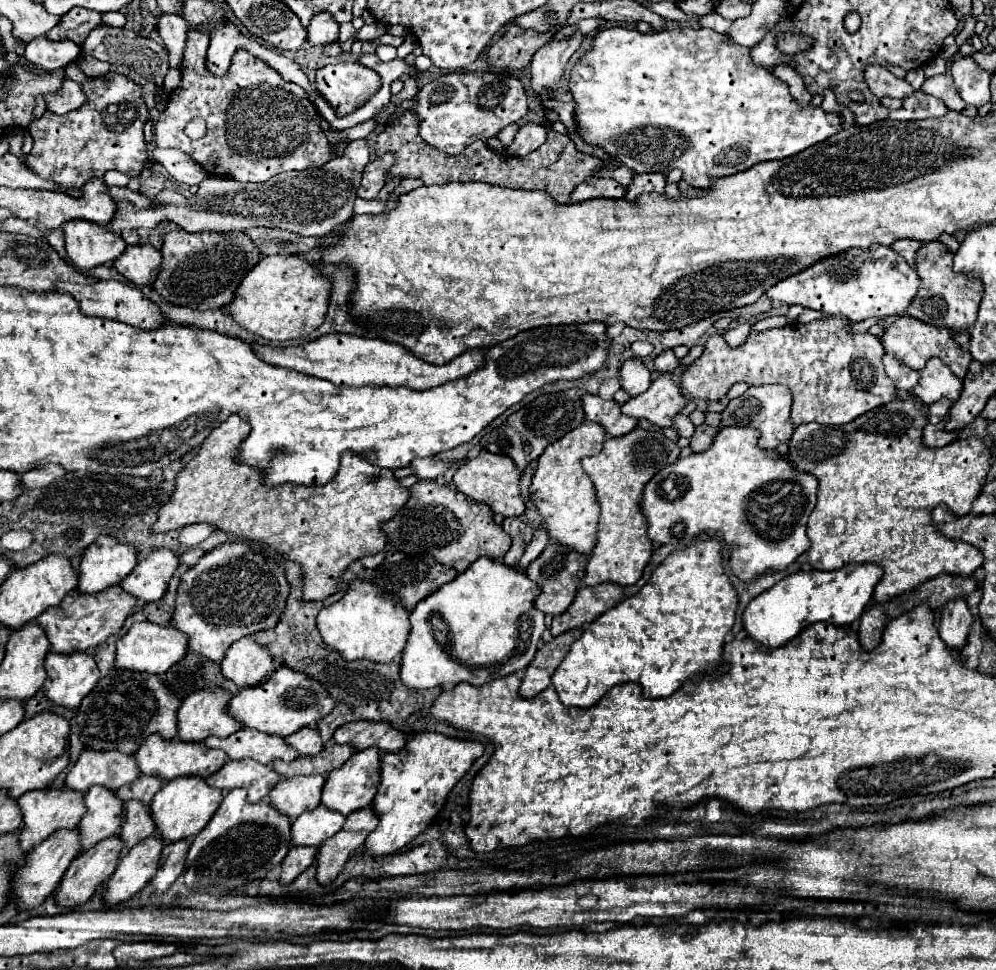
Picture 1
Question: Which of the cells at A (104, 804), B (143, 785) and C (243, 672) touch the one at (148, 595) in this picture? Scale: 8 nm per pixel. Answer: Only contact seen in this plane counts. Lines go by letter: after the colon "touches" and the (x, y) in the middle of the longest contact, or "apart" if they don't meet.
A: apart
B: apart
C: apart

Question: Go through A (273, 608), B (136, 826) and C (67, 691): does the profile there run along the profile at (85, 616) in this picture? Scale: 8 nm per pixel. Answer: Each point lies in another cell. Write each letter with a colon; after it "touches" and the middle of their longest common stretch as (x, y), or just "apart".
A: apart
B: apart
C: touches (70, 652)

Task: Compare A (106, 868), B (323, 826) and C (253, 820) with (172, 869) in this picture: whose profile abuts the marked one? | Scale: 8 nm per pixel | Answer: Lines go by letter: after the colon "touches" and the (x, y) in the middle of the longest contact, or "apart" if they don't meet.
A: apart
B: apart
C: touches (186, 857)

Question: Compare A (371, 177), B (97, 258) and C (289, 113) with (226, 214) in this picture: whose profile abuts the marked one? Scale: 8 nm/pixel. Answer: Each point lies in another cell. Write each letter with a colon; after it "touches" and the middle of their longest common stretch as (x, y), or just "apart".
A: touches (360, 178)
B: touches (112, 231)
C: touches (281, 172)

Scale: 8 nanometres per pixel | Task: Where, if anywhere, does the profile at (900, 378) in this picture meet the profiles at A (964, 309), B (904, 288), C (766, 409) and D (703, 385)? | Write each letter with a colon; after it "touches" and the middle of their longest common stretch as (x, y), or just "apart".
A: apart
B: apart
C: apart
D: touches (886, 373)

